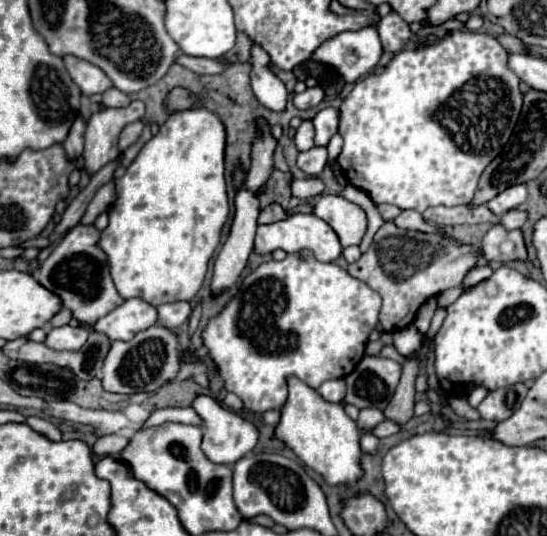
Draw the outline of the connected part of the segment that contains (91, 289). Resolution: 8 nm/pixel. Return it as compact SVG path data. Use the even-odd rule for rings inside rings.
M77 223L65 237L63 241L51 251L51 255L43 261L39 269L37 281L53 291L63 307L67 307L73 315L73 319L93 325L97 319L113 311L117 305L121 305L125 299L117 293L113 279L109 275L109 265L107 265L107 255L99 247L99 231L93 225L83 225Z

